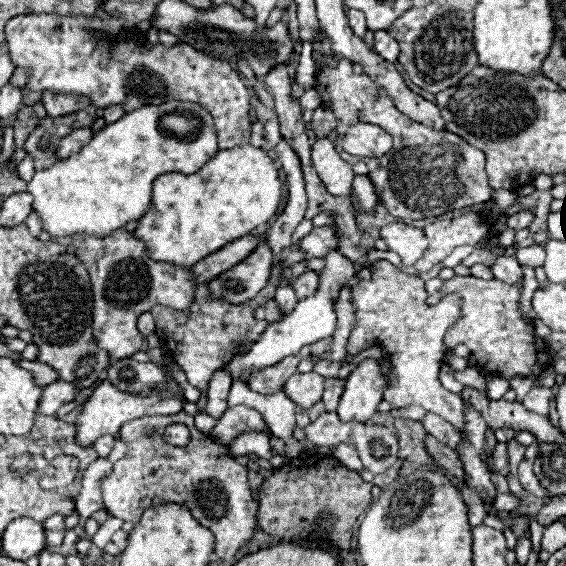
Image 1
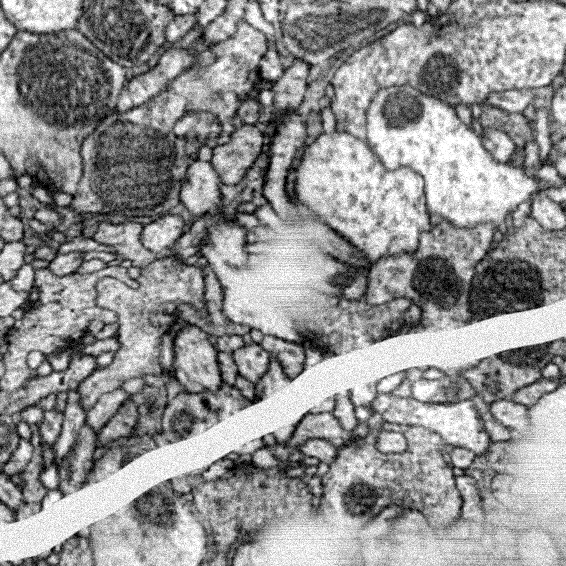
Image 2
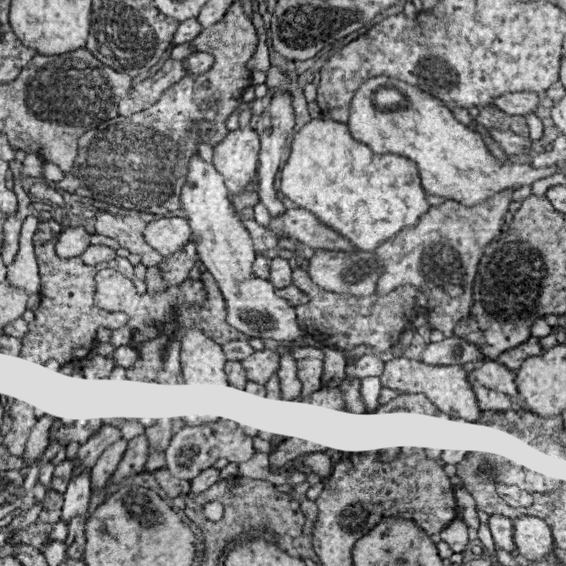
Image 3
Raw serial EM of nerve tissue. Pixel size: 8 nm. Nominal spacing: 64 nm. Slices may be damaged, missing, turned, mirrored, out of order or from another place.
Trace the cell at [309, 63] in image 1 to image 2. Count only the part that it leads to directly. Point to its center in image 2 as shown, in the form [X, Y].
[252, 15]

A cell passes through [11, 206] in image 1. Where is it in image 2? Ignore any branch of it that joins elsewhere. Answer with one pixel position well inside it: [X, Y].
[549, 215]

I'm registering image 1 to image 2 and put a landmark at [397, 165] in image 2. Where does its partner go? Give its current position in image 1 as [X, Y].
[184, 169]

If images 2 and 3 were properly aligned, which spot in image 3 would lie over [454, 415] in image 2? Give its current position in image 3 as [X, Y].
[452, 383]

